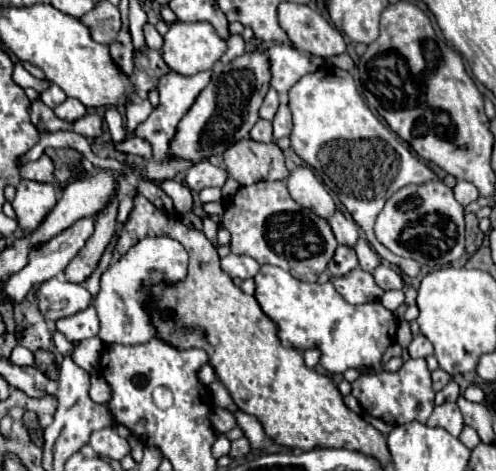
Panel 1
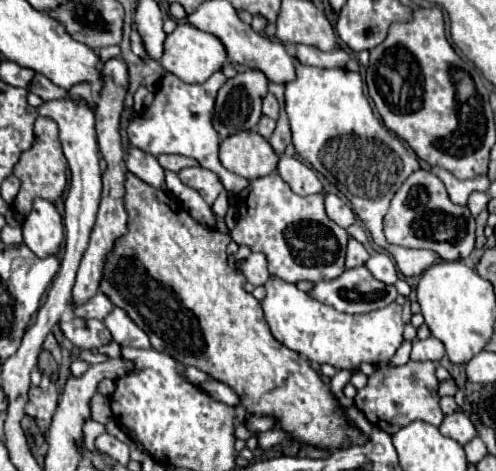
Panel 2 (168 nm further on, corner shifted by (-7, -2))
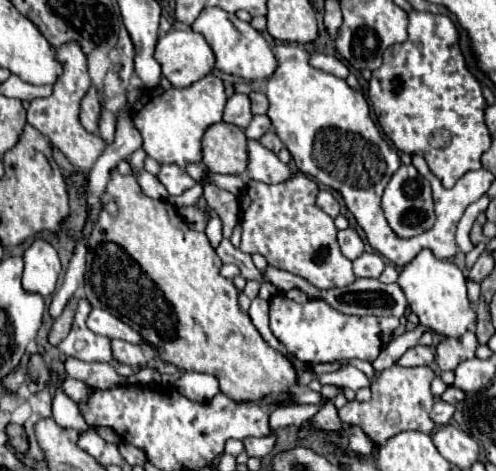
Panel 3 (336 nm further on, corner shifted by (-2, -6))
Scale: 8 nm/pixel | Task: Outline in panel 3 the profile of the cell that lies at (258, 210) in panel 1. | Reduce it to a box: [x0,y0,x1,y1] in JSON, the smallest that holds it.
[239,175,357,291]

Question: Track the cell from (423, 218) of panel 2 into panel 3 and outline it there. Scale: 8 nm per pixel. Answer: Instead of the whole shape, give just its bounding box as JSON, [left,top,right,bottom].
[381,165,435,237]

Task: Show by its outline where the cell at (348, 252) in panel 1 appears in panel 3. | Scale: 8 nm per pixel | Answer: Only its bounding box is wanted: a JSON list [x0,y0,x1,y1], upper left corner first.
[339,227,363,261]

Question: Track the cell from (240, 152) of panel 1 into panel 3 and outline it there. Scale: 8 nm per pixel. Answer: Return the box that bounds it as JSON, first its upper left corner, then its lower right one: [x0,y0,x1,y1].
[203,121,247,175]

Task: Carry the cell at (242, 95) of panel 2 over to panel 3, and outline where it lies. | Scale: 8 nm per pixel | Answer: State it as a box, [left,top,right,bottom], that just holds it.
[223,95,253,129]

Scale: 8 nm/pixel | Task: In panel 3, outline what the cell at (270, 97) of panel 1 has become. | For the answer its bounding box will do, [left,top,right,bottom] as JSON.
[249,91,269,115]

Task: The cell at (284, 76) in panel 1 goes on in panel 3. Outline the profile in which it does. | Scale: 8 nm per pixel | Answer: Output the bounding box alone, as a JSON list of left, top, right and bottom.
[193,7,275,81]

